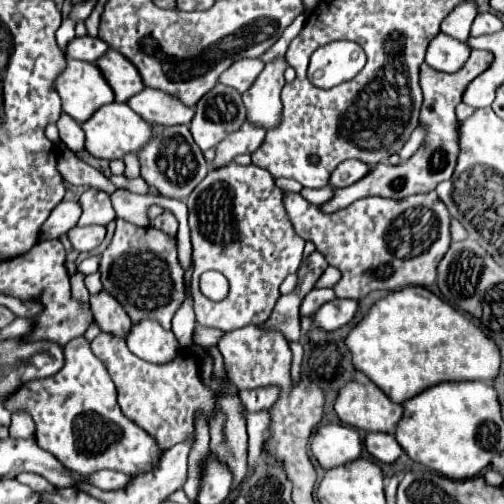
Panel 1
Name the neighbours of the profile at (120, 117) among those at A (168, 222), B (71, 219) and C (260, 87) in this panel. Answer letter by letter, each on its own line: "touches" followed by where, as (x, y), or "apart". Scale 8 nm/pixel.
A: apart
B: apart
C: apart

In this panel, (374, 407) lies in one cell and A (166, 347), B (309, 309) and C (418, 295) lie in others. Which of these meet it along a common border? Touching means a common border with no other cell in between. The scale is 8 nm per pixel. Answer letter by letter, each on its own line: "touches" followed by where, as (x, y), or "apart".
A: apart
B: apart
C: touches (385, 393)

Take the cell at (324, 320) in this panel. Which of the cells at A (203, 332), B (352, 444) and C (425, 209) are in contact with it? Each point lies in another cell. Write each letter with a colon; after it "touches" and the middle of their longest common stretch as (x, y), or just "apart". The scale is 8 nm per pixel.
A: apart
B: apart
C: touches (347, 298)

